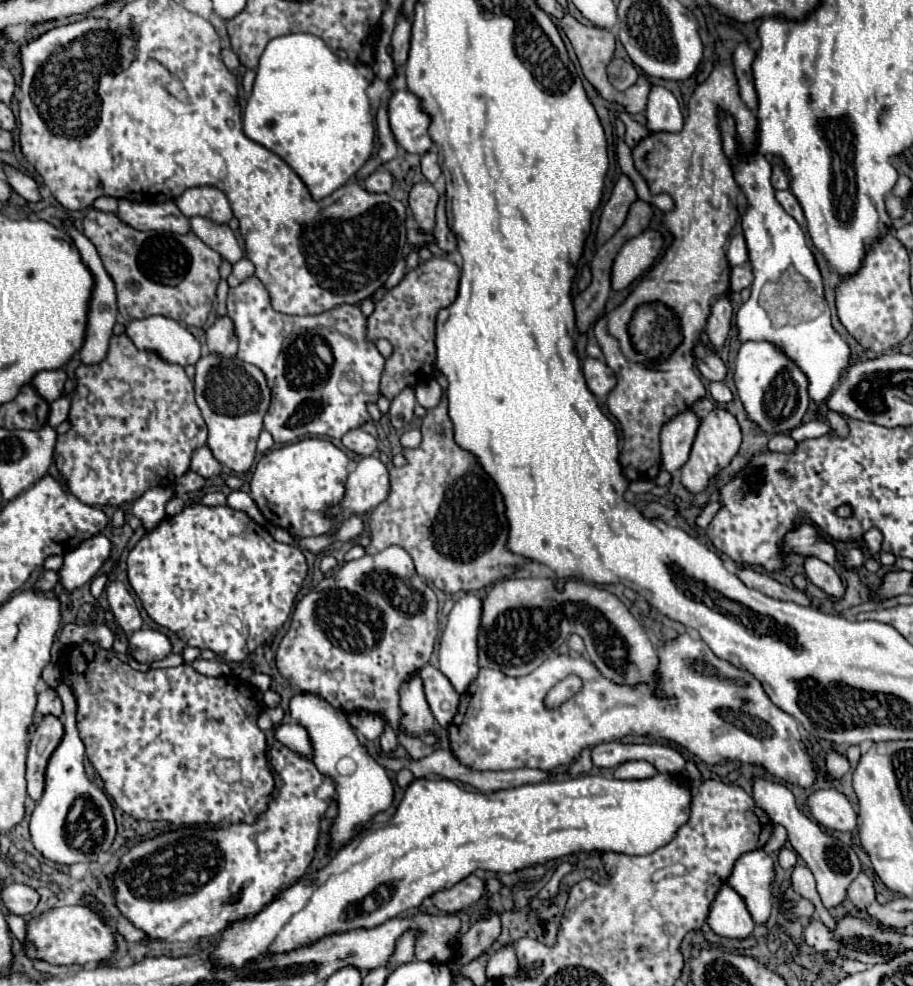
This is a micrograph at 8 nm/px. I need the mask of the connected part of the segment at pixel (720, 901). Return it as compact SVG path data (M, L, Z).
M724 885L708 913L708 925L710 929L720 937L748 937L754 929L754 921L742 901L742 897Z

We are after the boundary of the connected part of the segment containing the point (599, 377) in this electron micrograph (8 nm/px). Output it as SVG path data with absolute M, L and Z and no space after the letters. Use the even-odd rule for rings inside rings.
M588 357L588 359L584 361L584 365L582 365L582 373L584 373L584 377L586 377L588 389L590 389L600 401L604 401L604 399L608 397L608 393L614 389L614 385L618 383L614 371L612 371L606 363L602 363L602 361L598 361L598 359L590 359L590 357Z

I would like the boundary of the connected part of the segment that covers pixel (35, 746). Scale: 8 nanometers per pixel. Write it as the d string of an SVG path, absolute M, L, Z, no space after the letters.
M44 715L38 721L38 727L32 735L30 749L28 749L28 761L26 761L26 781L28 781L28 795L34 801L40 801L44 793L44 775L46 765L54 753L54 749L60 745L64 733L62 733L62 721L54 715Z

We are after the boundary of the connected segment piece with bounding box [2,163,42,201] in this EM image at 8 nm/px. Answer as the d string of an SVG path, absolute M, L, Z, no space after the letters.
M2 163L2 169L4 169L6 177L8 177L8 179L6 179L8 185L10 185L16 193L20 193L26 201L40 201L40 199L42 199L40 189L38 189L38 183L36 183L30 175L22 173L20 169L16 169L16 167L8 165L8 163Z

